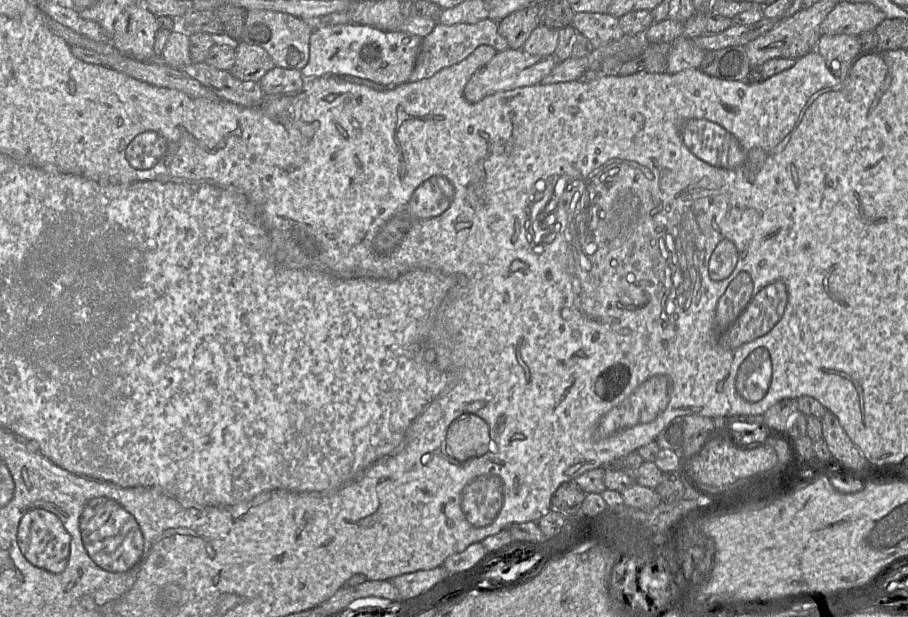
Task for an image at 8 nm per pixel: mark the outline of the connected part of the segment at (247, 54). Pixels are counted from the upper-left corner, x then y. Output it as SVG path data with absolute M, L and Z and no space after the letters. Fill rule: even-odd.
M240 41L235 49L236 59L230 72L242 81L259 82L275 67L273 60L263 48Z

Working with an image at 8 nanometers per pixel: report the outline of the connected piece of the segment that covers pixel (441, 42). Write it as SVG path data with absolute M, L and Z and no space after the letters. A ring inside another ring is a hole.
M488 18L474 24L443 25L436 23L434 29L422 39L420 52L408 81L417 82L430 78L442 69L460 63L481 45L491 46L497 52L509 48L508 42L498 31L496 21Z

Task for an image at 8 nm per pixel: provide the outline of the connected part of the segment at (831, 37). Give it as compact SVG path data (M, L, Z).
M827 34L819 38L816 51L823 56L833 73L839 73L842 64L852 60L862 51L862 45L857 35Z

